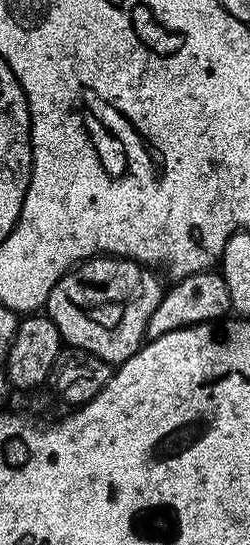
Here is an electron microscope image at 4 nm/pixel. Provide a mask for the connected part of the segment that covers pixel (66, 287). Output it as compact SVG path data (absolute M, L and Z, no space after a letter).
M100 254L88 258L64 274L57 286L49 290L45 315L57 326L64 345L97 354L97 358L112 366L124 364L147 340L149 318L153 318L153 312L157 310L165 291L164 285L159 285L158 278L151 272L154 271L148 265L121 256Z

